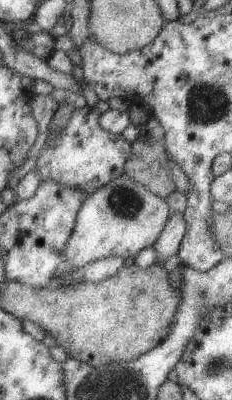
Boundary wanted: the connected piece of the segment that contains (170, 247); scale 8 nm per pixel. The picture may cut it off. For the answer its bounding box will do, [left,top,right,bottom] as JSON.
[151,214,186,266]

